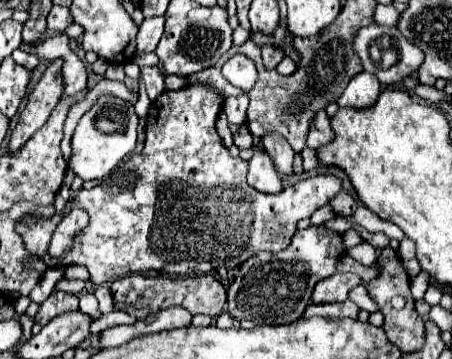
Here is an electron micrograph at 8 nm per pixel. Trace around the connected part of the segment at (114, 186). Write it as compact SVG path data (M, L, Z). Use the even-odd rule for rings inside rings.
M195 83L195 85L187 85L179 91L165 91L163 95L159 95L151 109L149 109L149 115L147 115L147 137L145 137L145 147L139 155L131 155L127 157L115 171L111 171L111 175L107 175L103 179L101 185L93 187L93 189L81 189L77 191L77 195L65 205L65 211L71 211L71 207L81 207L89 213L89 223L83 231L79 231L73 239L73 247L59 259L45 259L49 261L49 267L55 267L55 265L83 265L87 267L89 275L91 275L91 283L93 285L103 285L103 283L109 283L109 281L115 281L119 277L125 277L125 275L131 275L131 273L145 273L145 271L159 271L159 273L171 273L171 275L205 275L205 273L211 273L215 269L221 269L221 267L227 267L227 269L235 269L239 267L243 261L249 259L249 253L261 253L261 251L283 251L289 243L291 243L291 237L295 235L297 231L297 223L301 219L307 219L311 217L321 205L329 203L331 197L335 197L339 191L341 191L341 181L333 175L317 175L317 177L307 177L299 183L295 183L293 187L287 187L283 189L281 193L277 195L263 195L259 191L255 191L253 187L247 185L247 161L243 161L241 157L231 157L229 149L221 143L221 137L217 135L215 131L215 121L217 121L217 115L221 111L221 105L223 105L225 97L223 93L219 93L213 85L203 85L203 83ZM145 189L155 189L155 195L145 195Z

